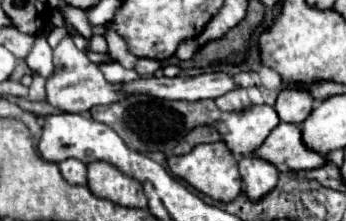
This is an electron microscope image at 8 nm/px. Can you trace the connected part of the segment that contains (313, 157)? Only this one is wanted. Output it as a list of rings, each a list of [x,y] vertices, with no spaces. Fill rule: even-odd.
[[[287,122],[275,126],[275,130],[271,130],[271,134],[253,152],[253,156],[271,162],[279,172],[311,170],[323,166],[327,160],[325,156],[311,152],[307,146],[303,146],[301,126]]]

